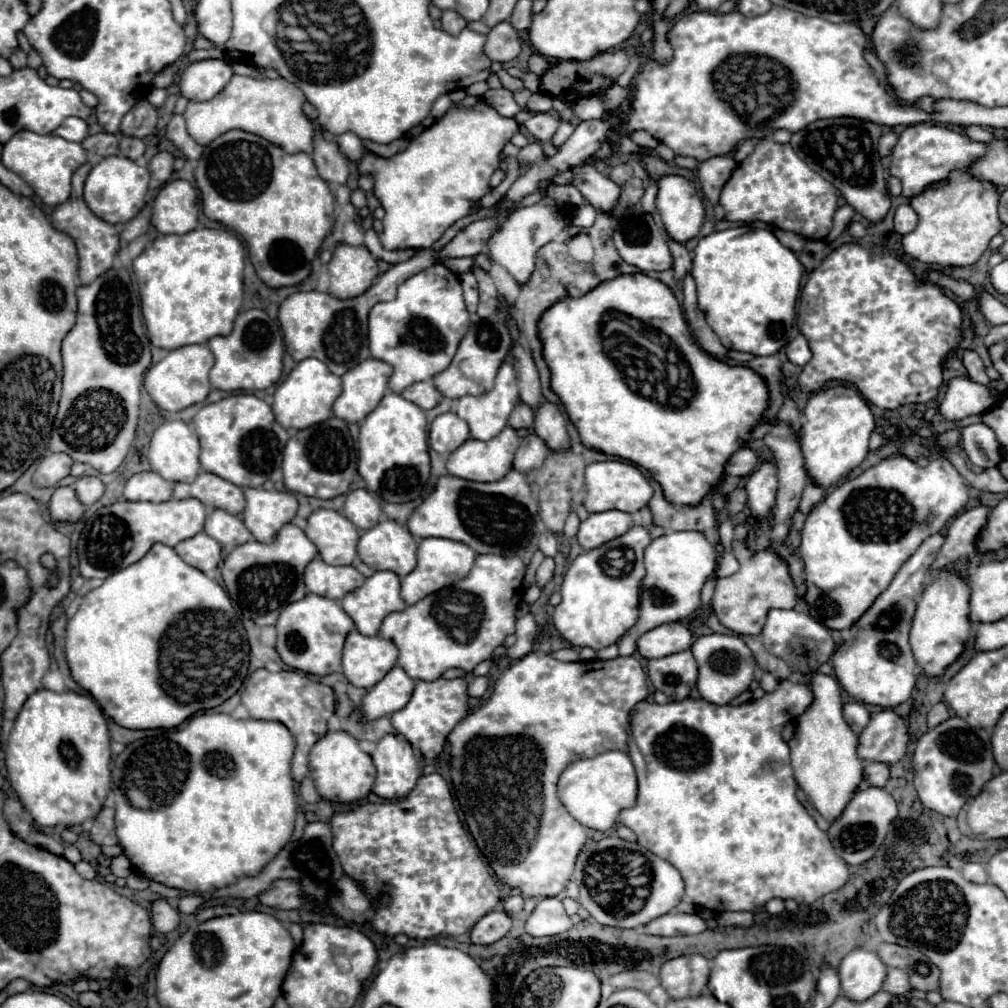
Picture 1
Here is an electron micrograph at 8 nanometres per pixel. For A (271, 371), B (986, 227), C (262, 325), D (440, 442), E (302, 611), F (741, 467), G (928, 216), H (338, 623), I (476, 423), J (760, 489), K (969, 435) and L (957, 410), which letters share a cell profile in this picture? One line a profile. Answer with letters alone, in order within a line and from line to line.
A C
B G
D
E H
F
I
J
K
L

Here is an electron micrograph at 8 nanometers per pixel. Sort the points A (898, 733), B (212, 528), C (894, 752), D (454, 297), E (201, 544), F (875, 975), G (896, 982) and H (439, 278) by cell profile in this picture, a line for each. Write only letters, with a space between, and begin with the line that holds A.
A C
B
D H
E
F
G

